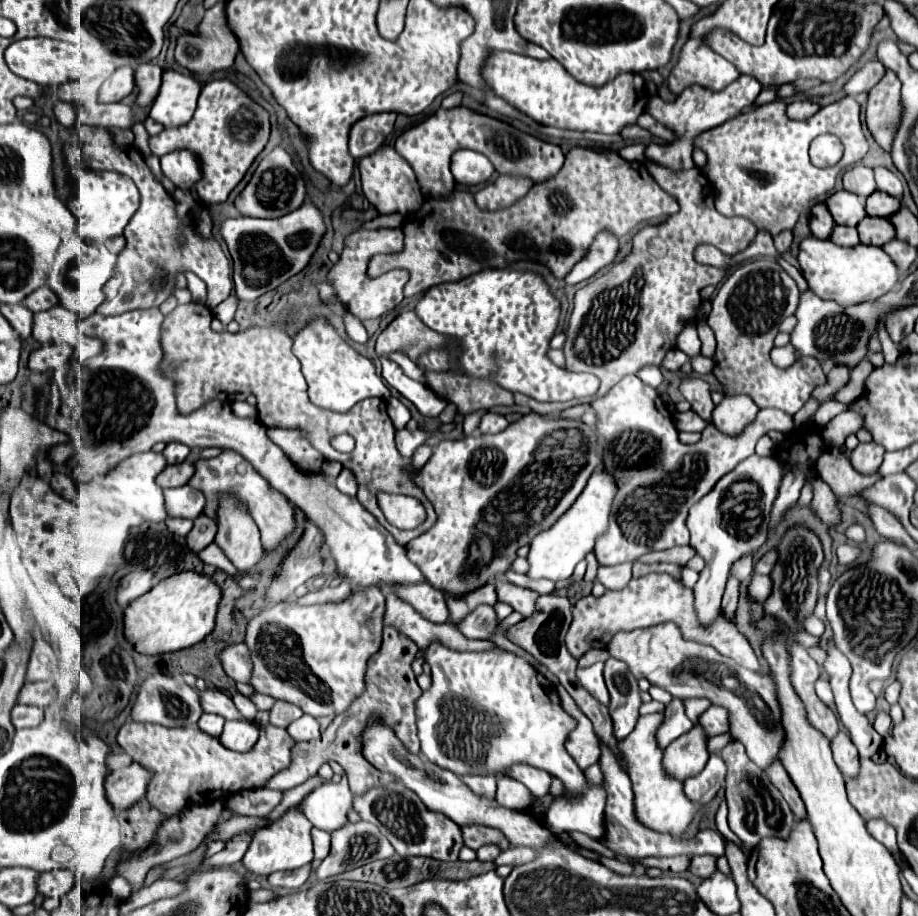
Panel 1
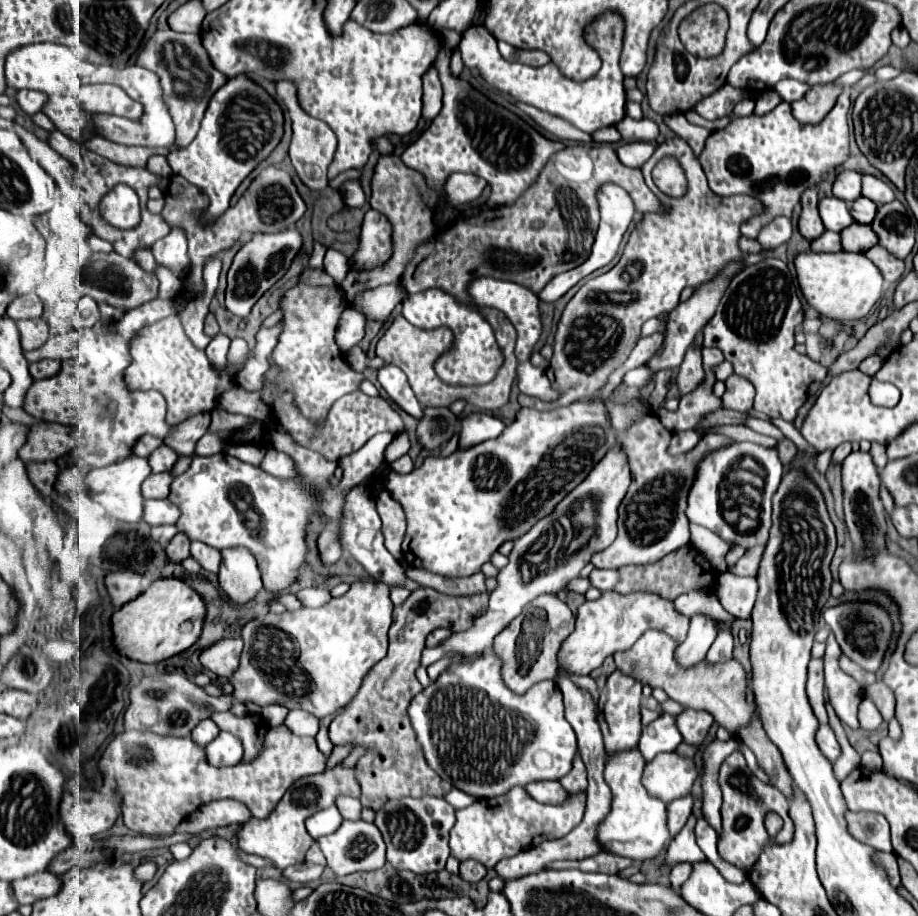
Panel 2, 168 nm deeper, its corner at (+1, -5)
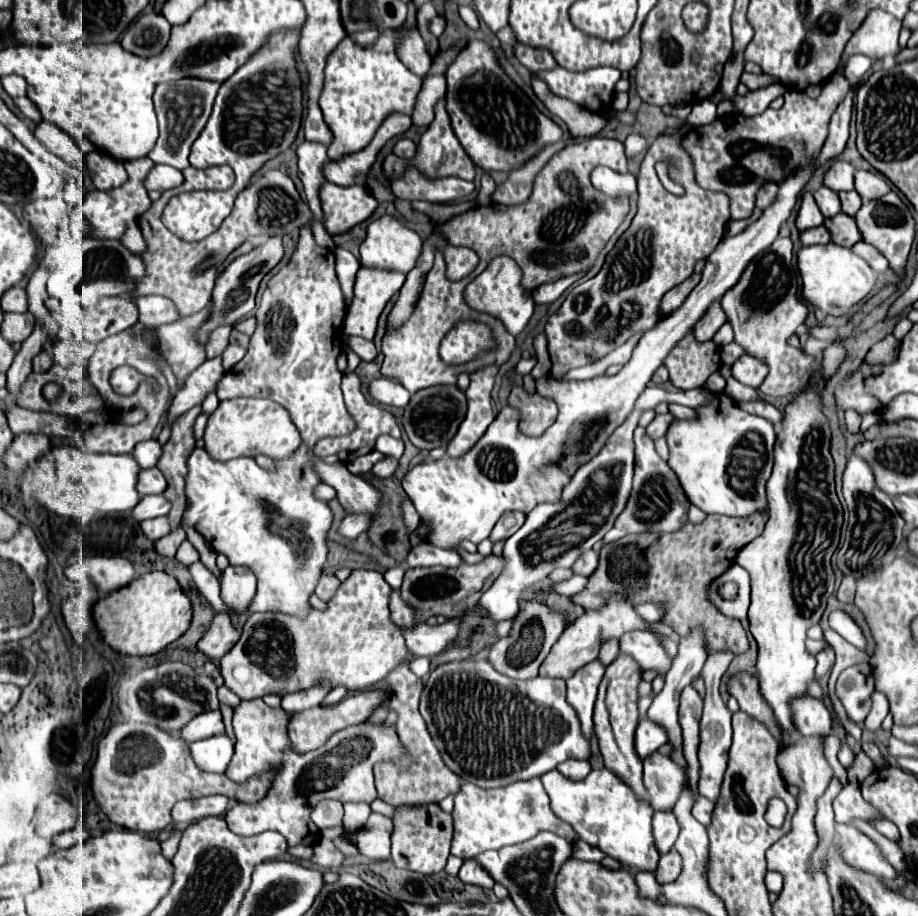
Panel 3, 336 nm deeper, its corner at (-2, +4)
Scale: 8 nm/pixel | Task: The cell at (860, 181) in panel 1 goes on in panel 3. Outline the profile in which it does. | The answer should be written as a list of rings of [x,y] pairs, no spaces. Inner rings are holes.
[[[837,160],[831,164],[831,168],[825,172],[823,176],[823,184],[835,192],[841,190],[853,190],[853,176],[855,176],[855,168],[849,162]]]

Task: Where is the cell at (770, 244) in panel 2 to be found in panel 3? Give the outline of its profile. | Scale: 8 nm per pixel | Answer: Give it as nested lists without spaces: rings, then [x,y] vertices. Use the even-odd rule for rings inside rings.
[[[767,182],[765,186],[761,186],[761,192],[757,192],[757,208],[767,208],[773,200],[775,200],[775,194],[777,194],[777,184],[773,182]]]

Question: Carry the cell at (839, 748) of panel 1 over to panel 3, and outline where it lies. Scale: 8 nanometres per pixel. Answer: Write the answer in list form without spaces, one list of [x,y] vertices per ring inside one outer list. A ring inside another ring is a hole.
[[[801,696],[791,700],[793,726],[801,736],[827,736],[831,732],[831,714],[823,700]]]

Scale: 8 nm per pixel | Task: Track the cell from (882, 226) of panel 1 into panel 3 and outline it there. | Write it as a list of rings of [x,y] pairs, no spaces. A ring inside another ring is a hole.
[[[837,214],[837,216],[825,218],[823,226],[829,230],[831,242],[837,244],[837,246],[847,246],[847,248],[851,248],[855,242],[861,240],[861,234],[857,232],[857,226],[853,224],[853,218],[851,218],[851,216]]]

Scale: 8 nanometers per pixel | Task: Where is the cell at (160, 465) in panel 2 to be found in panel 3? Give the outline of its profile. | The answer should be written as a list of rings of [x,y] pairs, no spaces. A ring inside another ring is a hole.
[[[147,440],[141,442],[133,448],[133,458],[141,468],[153,468],[161,456],[161,444],[157,440]]]

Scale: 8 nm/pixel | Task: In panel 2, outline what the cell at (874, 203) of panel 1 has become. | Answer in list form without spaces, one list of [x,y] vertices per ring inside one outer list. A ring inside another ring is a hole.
[[[858,197],[858,201],[854,201],[850,205],[850,213],[854,213],[858,223],[872,223],[876,217],[876,203],[870,201],[868,197]]]

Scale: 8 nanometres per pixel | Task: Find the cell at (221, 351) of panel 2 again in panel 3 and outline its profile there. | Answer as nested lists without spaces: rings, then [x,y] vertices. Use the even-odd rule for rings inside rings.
[[[219,356],[213,360],[205,360],[197,370],[193,370],[189,374],[189,378],[185,378],[185,384],[175,394],[169,416],[181,416],[187,410],[191,410],[193,406],[199,406],[207,398],[207,394],[215,392],[217,382],[221,380],[223,374],[225,374],[225,370],[221,366]]]

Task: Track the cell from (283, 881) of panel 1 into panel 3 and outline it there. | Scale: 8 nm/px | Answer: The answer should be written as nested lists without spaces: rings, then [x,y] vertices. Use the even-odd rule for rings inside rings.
[[[323,838],[323,840],[319,840],[319,842],[315,844],[315,856],[313,856],[311,860],[313,860],[315,864],[319,864],[319,866],[333,868],[333,870],[341,870],[343,860],[345,860],[345,854],[339,852],[331,840]]]

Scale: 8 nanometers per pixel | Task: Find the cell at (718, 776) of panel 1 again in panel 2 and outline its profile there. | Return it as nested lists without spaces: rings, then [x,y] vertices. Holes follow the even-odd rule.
[[[688,793],[686,797],[680,797],[672,803],[668,803],[668,829],[674,835],[680,833],[680,829],[686,825],[688,817],[692,815],[692,809],[694,809],[694,803],[696,803],[696,797],[694,793]]]

